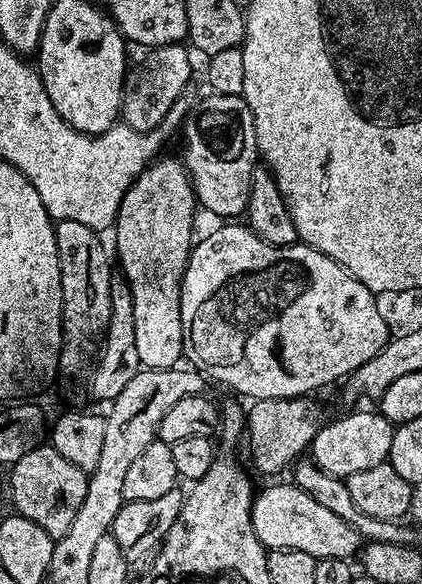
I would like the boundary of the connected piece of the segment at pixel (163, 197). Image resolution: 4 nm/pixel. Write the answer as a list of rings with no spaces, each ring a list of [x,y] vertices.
[[[160,156],[156,158],[151,165],[145,167],[144,171],[133,180],[124,199],[121,200],[121,206],[118,208],[114,233],[116,232],[116,254],[120,257],[120,270],[123,281],[132,287],[132,307],[134,308],[134,344],[138,348],[138,360],[141,367],[146,370],[161,370],[177,365],[184,358],[184,325],[182,324],[182,312],[180,311],[180,285],[184,279],[184,269],[188,263],[188,257],[192,254],[194,237],[192,238],[192,229],[196,226],[196,210],[198,203],[196,194],[192,190],[192,182],[188,179],[188,169],[184,167],[183,161],[179,157],[165,158]]]

